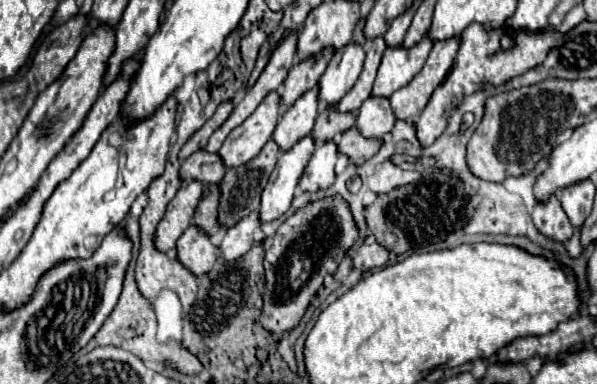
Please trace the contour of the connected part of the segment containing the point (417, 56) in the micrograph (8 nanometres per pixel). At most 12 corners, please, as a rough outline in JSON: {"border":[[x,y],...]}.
{"border":[[432,40],[388,46],[374,96],[392,96],[424,66]]}

